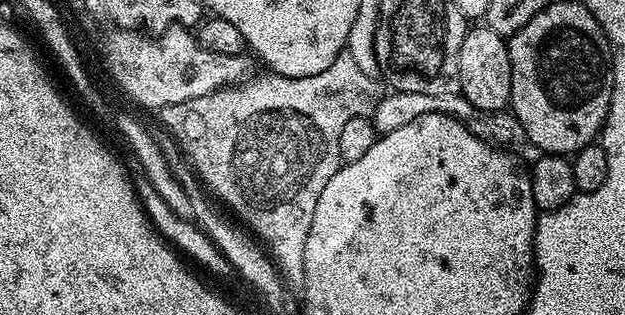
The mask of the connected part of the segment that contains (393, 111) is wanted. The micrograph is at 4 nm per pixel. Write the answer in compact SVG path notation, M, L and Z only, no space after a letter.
M391 90L383 94L374 106L372 122L378 135L392 133L392 129L401 129L416 121L416 117L424 117L424 113L440 113L441 115L452 115L459 119L470 132L476 137L485 139L491 145L506 145L510 143L509 150L515 156L523 155L527 161L533 160L536 155L534 142L524 133L520 121L515 117L513 110L504 111L481 111L469 103L461 93L444 93L443 95L429 95L428 93L404 93L403 91Z

